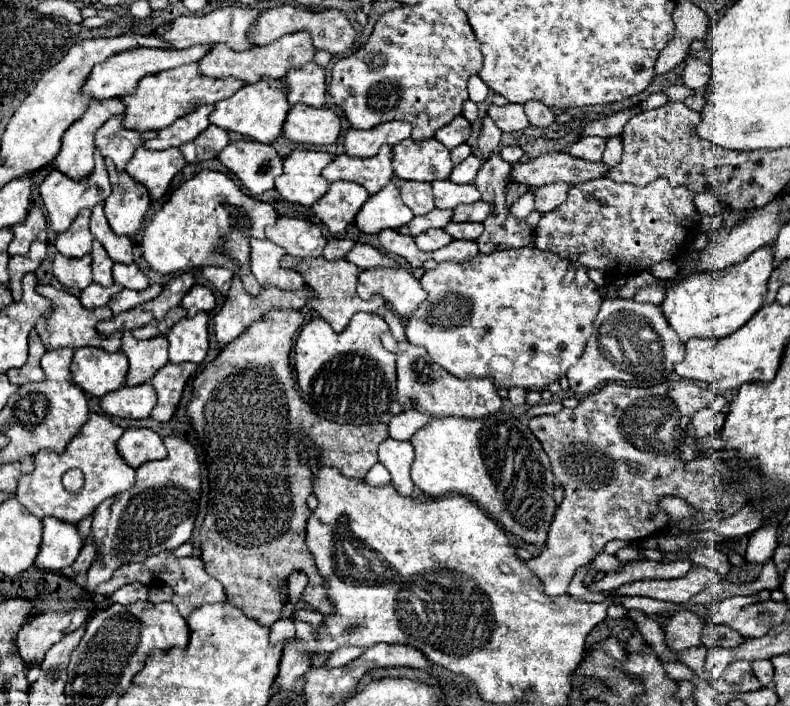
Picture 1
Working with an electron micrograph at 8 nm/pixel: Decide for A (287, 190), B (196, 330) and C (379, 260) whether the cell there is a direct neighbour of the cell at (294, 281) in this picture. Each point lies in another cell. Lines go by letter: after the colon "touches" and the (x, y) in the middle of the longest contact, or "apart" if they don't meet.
A: apart
B: apart
C: apart

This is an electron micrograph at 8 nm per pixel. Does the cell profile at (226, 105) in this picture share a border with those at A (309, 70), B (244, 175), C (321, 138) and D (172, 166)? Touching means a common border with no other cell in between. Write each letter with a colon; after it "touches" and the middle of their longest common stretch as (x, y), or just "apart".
A: touches (285, 92)
B: touches (260, 141)
C: touches (285, 120)
D: apart

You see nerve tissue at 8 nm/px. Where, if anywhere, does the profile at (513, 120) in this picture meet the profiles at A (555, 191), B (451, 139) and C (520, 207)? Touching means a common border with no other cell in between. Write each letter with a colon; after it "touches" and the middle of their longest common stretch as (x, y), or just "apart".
A: apart
B: apart
C: apart

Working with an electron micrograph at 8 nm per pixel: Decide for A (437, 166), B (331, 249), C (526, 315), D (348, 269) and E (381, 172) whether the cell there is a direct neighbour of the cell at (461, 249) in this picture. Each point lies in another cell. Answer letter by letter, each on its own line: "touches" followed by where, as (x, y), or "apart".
A: apart
B: apart
C: touches (458, 260)
D: apart
E: apart

